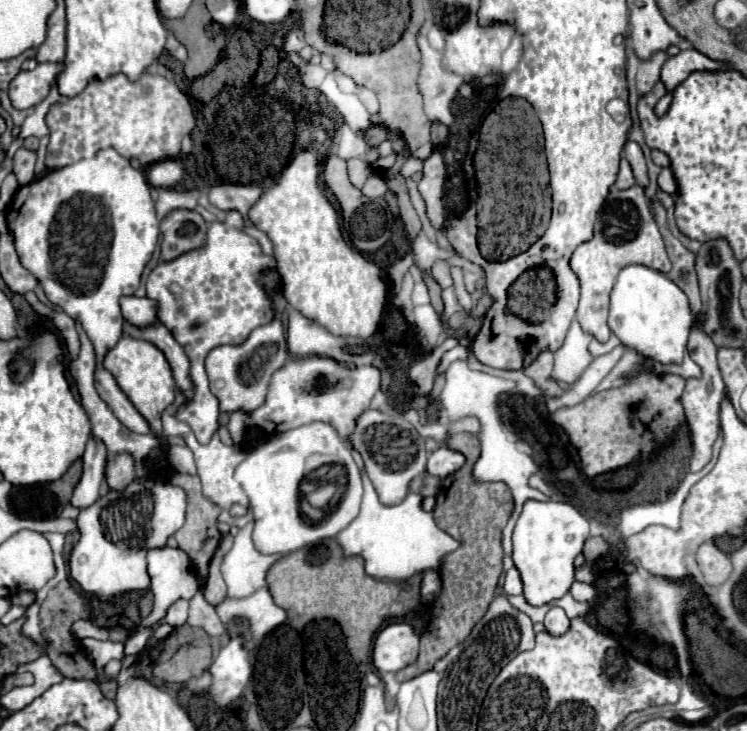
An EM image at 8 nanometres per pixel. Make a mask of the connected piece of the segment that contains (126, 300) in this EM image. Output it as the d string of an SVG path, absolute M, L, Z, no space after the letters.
M123 296L121 314L131 324L149 324L149 320L157 320L157 302L149 298Z

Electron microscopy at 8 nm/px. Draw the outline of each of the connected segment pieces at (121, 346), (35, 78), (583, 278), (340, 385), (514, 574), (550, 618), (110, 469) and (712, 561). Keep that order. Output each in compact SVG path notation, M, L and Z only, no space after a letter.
M123 336L103 358L105 370L113 374L119 388L125 392L125 396L131 400L131 404L145 416L145 420L151 424L151 432L161 432L161 412L175 400L175 380L171 374L171 366L165 358L165 354L151 342L139 340L139 338L127 338Z
M37 64L35 70L21 70L9 84L9 98L15 108L25 110L39 104L49 88L55 84L57 72L61 72L63 64Z
M631 186L627 190L611 188L607 200L595 222L595 236L589 242L583 242L571 258L571 268L581 282L581 298L577 308L577 320L581 328L593 334L599 342L607 342L611 330L607 326L609 312L609 292L613 288L613 280L617 272L625 268L625 264L645 264L649 268L657 268L659 272L669 272L671 262L665 252L663 238L659 228L651 216L647 198L641 186Z
M307 356L307 358L287 358L287 362L273 372L265 402L253 410L235 410L229 416L229 432L233 446L241 450L247 428L259 428L271 434L281 434L303 424L327 422L331 424L345 440L355 430L357 418L369 408L373 394L379 390L379 370L375 366L357 366L349 368L327 356Z
M513 566L505 574L505 594L523 594L523 582L519 570Z
M551 608L545 616L545 630L549 634L565 634L569 630L569 618L563 608Z
M121 454L109 456L105 476L111 490L123 492L135 480L135 466L133 466L131 456L121 456Z
M713 542L701 544L695 554L695 560L701 568L703 580L713 588L719 588L731 574L729 558Z

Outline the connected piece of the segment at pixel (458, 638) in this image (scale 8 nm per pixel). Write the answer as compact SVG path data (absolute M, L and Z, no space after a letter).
M459 432L447 440L447 446L469 458L465 466L439 490L433 516L439 528L457 538L461 546L455 552L447 554L441 562L441 592L429 606L429 622L421 636L419 658L413 666L397 674L399 680L409 680L413 676L419 676L421 672L431 670L439 658L443 658L453 646L461 644L469 636L473 626L487 612L495 596L497 580L503 572L501 530L513 512L511 492L503 482L475 482L473 456L479 456L481 452L481 444L475 434Z

